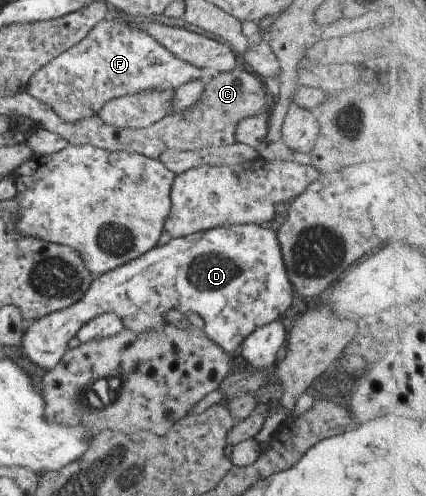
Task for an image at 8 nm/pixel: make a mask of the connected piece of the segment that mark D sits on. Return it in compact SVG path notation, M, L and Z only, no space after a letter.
M236 224L233 226L222 226L217 228L212 228L206 231L197 232L196 234L190 234L181 238L170 238L170 240L164 244L155 246L152 245L151 248L146 251L145 254L139 255L137 258L127 261L124 265L115 267L102 275L93 277L88 289L84 292L84 295L78 301L70 304L70 307L65 307L64 309L50 312L43 318L35 319L29 326L24 330L24 335L21 337L21 342L19 343L19 350L21 355L24 355L28 361L42 367L47 372L51 370L57 363L62 359L64 352L67 350L66 343L76 335L78 329L89 322L91 319L97 318L99 315L105 313L113 313L118 316L118 319L122 322L122 325L127 330L130 330L135 335L142 335L145 332L150 332L158 330L161 325L165 325L164 313L166 311L172 311L172 309L177 309L180 313L196 313L203 319L204 323L204 334L209 340L212 340L221 350L228 355L232 355L238 352L241 345L241 341L250 335L257 327L262 327L272 323L273 321L280 320L284 311L290 307L292 303L292 293L293 287L291 286L290 280L288 279L286 268L284 267L282 261L282 254L277 242L276 234L264 226L260 227L258 224Z

